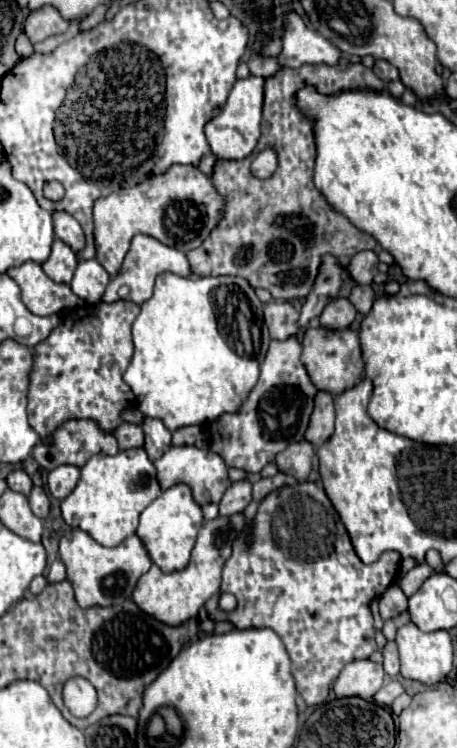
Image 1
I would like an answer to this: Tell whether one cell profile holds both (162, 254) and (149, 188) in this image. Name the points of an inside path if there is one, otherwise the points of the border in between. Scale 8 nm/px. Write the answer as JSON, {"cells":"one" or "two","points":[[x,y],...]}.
{"cells":"two","points":[[138,233],[151,235],[158,239],[160,243],[164,243],[168,247],[174,247],[174,249],[179,249],[182,253]]}

